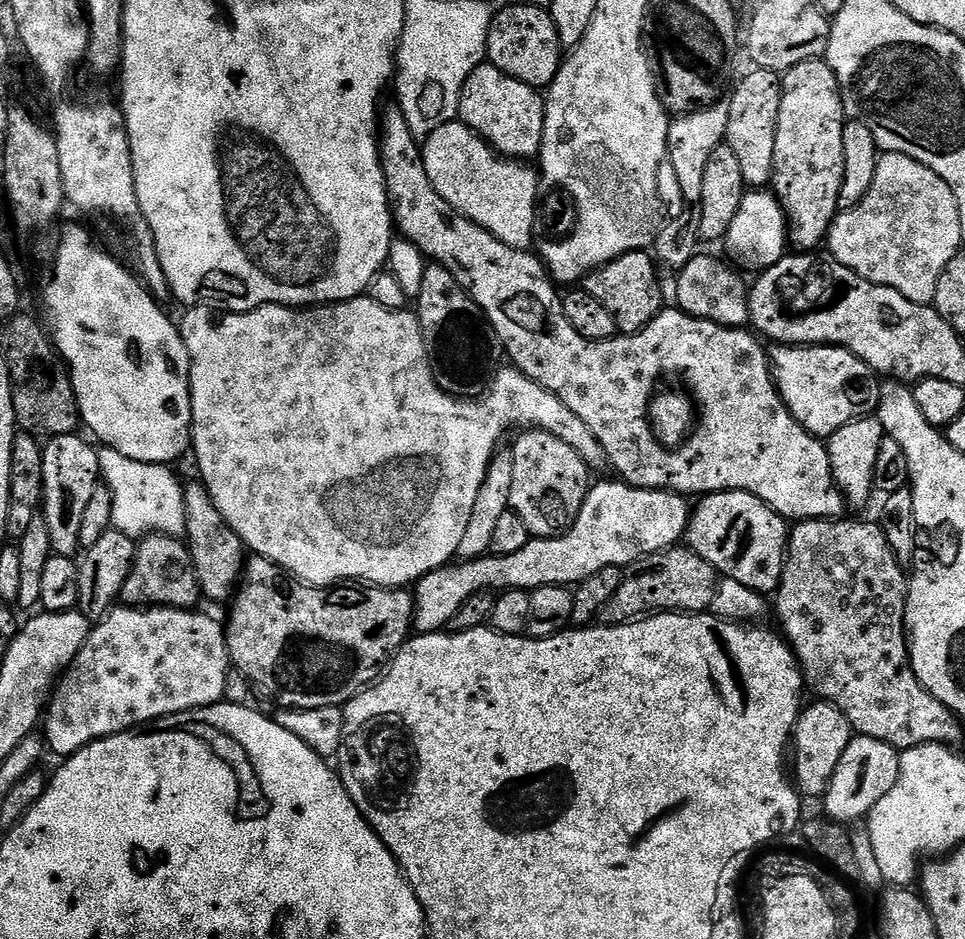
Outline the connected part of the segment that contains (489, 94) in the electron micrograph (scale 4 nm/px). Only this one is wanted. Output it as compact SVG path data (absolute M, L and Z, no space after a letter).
M482 63L472 73L460 95L459 119L474 129L501 157L527 161L540 150L545 97L526 82L518 82L493 64Z

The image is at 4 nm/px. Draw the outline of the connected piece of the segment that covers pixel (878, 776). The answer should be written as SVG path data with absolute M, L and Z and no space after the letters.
M853 735L850 746L846 746L846 754L842 754L842 762L838 762L838 770L834 770L834 778L830 778L830 786L824 791L823 815L845 826L851 825L851 820L863 821L875 804L894 790L899 773L900 752L897 749L886 742L878 742L878 738Z

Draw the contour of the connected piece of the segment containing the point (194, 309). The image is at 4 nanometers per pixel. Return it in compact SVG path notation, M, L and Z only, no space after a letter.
M365 294L356 296L352 300L344 300L340 304L309 306L307 308L290 308L283 304L263 304L260 308L255 308L249 312L225 315L225 320L220 320L217 324L208 317L209 309L207 307L192 306L185 312L188 313L184 317L179 317L178 327L180 329L180 336L184 339L188 357L190 358L190 386L192 387L192 446L190 452L191 455L196 455L196 468L200 471L201 476L199 476L199 479L204 487L208 489L218 514L222 514L222 518L232 527L234 534L238 534L238 538L243 542L245 549L249 553L266 557L270 562L274 562L280 568L283 568L289 576L305 584L311 584L313 588L336 586L341 582L363 582L365 585L377 588L408 588L413 582L421 580L428 572L433 572L453 563L458 556L457 552L459 550L459 543L462 540L462 534L466 532L466 526L469 525L470 514L473 511L474 502L477 501L478 490L480 490L483 484L483 479L486 478L487 468L491 464L492 457L503 445L500 443L503 442L504 435L511 428L516 428L515 430L539 430L554 434L562 442L566 442L571 446L584 459L589 469L596 470L596 468L605 467L604 451L598 440L594 438L590 426L586 426L586 422L582 422L582 418L578 418L578 414L574 414L574 410L569 410L565 404L558 402L558 398L554 398L554 394L550 394L550 390L538 386L538 382L526 378L511 366L501 367L496 375L491 377L487 392L482 396L477 396L475 400L459 400L456 396L443 392L432 377L432 371L428 365L426 346L422 338L422 330L420 329L420 321L417 320L415 311L401 310L399 308L383 308L378 306L378 302L372 300L371 295Z

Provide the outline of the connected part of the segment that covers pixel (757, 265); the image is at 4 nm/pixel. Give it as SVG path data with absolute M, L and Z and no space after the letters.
M745 191L742 206L738 214L734 214L734 222L730 222L730 230L722 241L722 247L728 251L727 259L737 269L751 274L768 271L785 256L789 247L788 220L784 216L783 206L771 191Z

